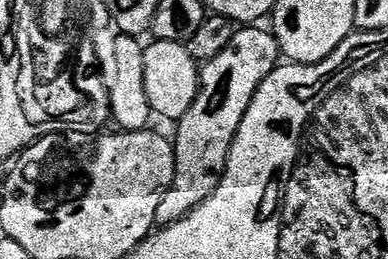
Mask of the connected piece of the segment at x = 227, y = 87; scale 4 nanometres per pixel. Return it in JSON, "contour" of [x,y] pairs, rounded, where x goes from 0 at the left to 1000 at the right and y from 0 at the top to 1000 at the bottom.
{"contour":[[[624,100],[557,224],[518,251],[505,394],[495,394],[485,440],[456,467],[459,514],[443,525],[454,641],[438,726],[402,807],[402,869],[464,857],[487,819],[505,811],[505,795],[546,764],[582,668],[588,595],[619,502],[619,471],[629,471],[629,440],[675,309],[691,301],[719,243],[716,154],[704,120],[686,112],[683,124],[675,100]]]}

